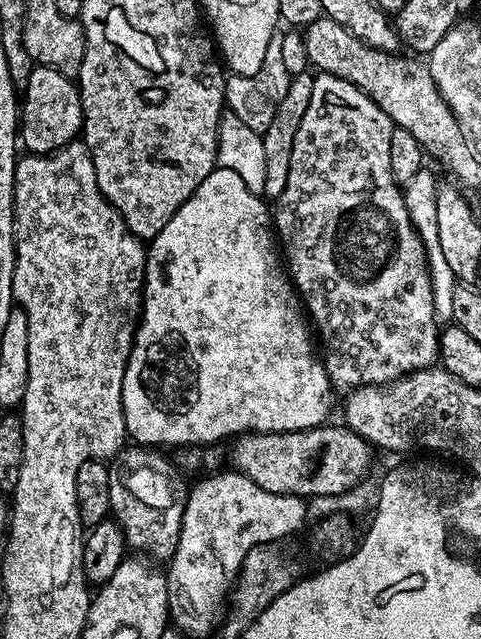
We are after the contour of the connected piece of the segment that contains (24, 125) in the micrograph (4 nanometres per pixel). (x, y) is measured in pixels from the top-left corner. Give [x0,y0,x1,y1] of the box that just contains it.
[19,65,81,154]

